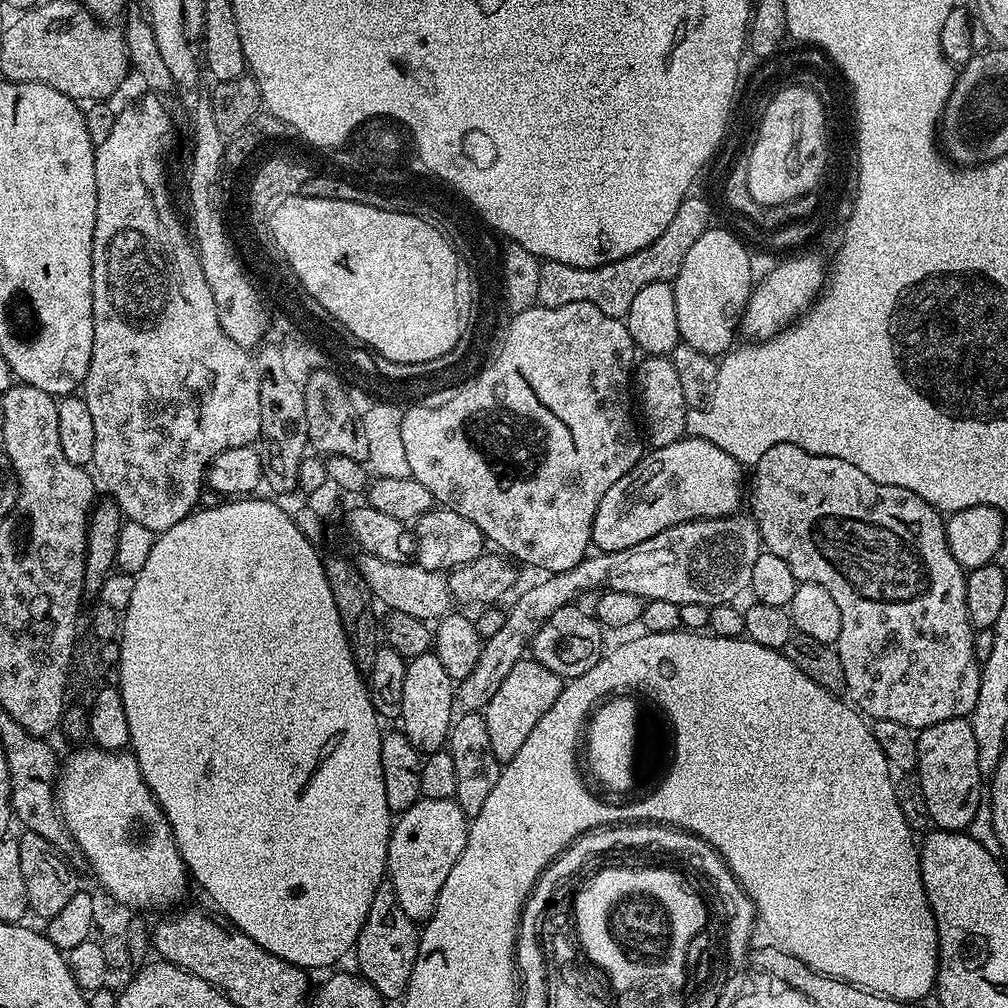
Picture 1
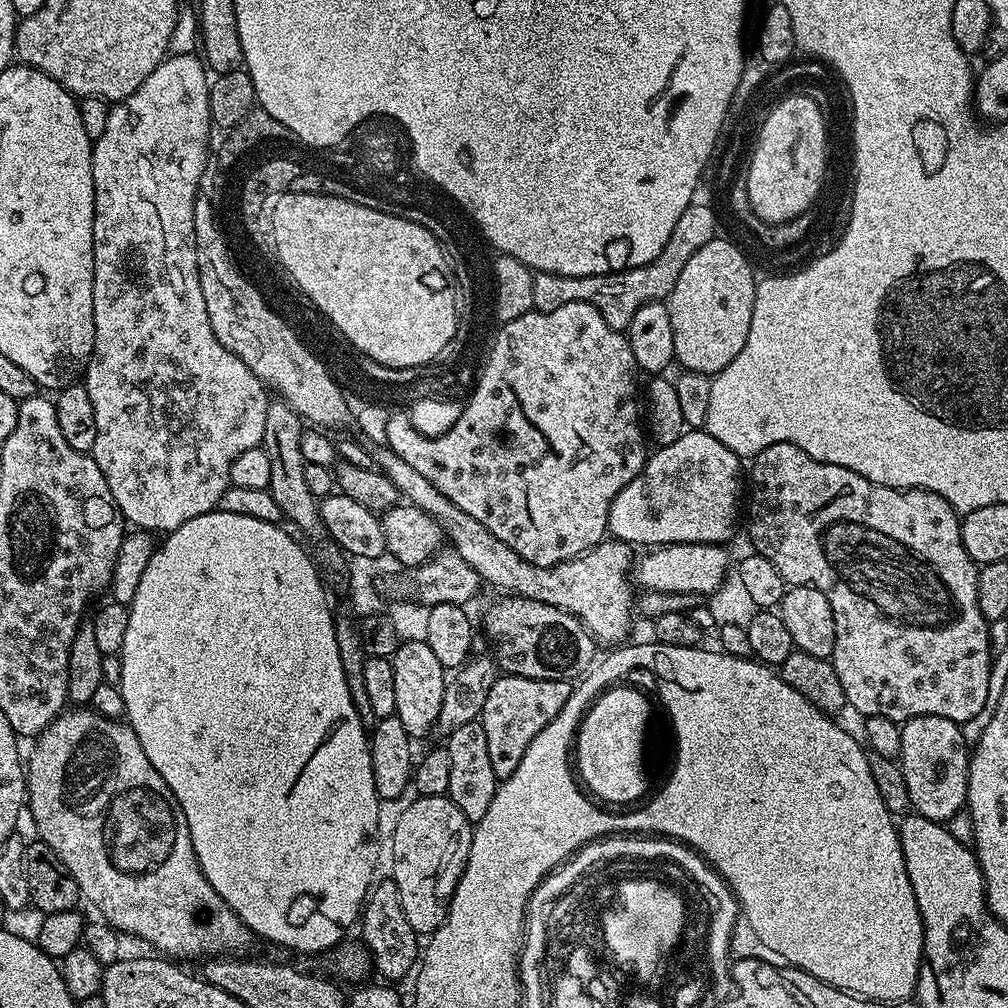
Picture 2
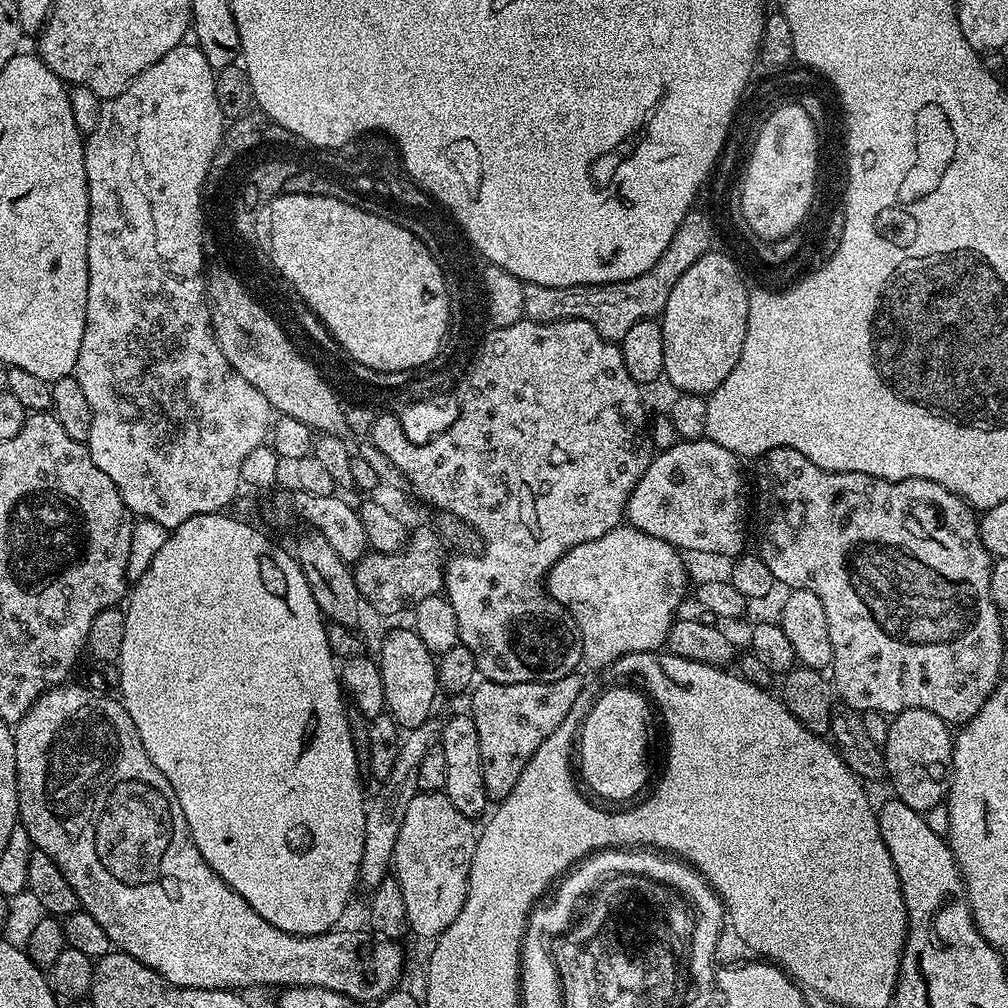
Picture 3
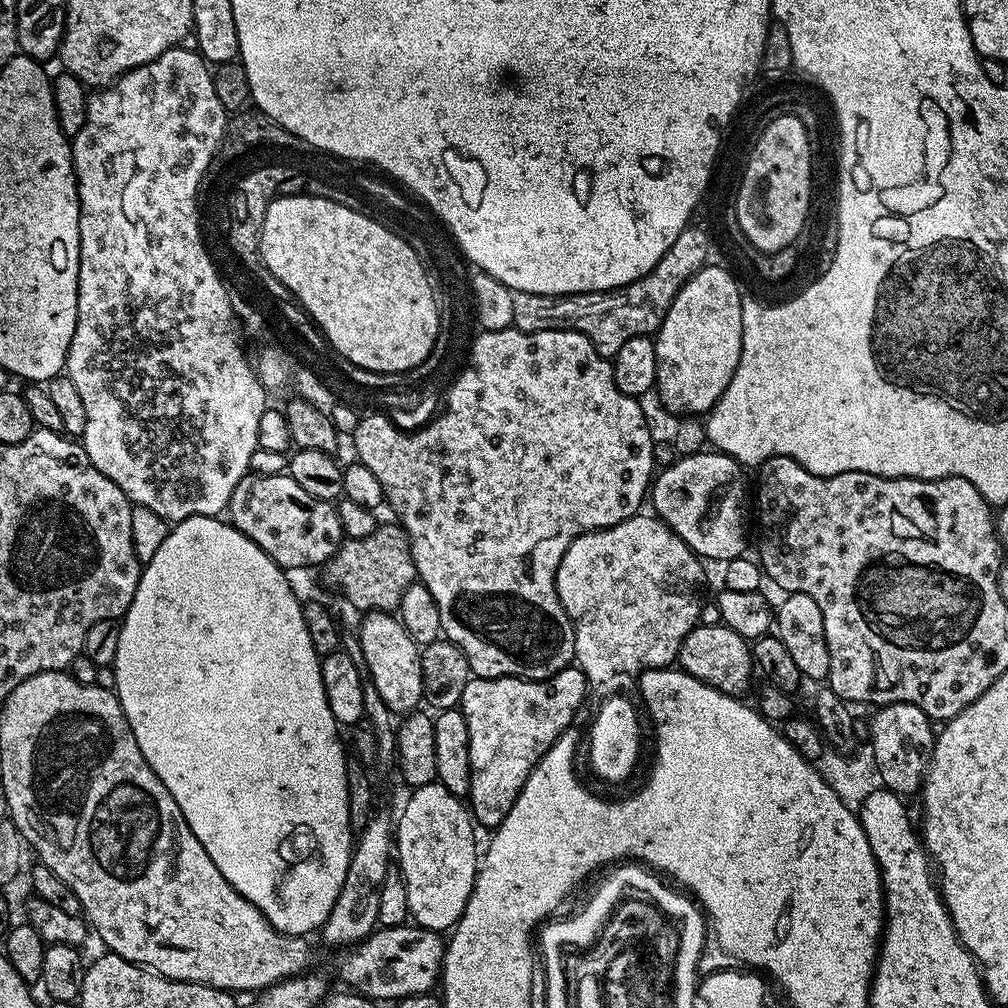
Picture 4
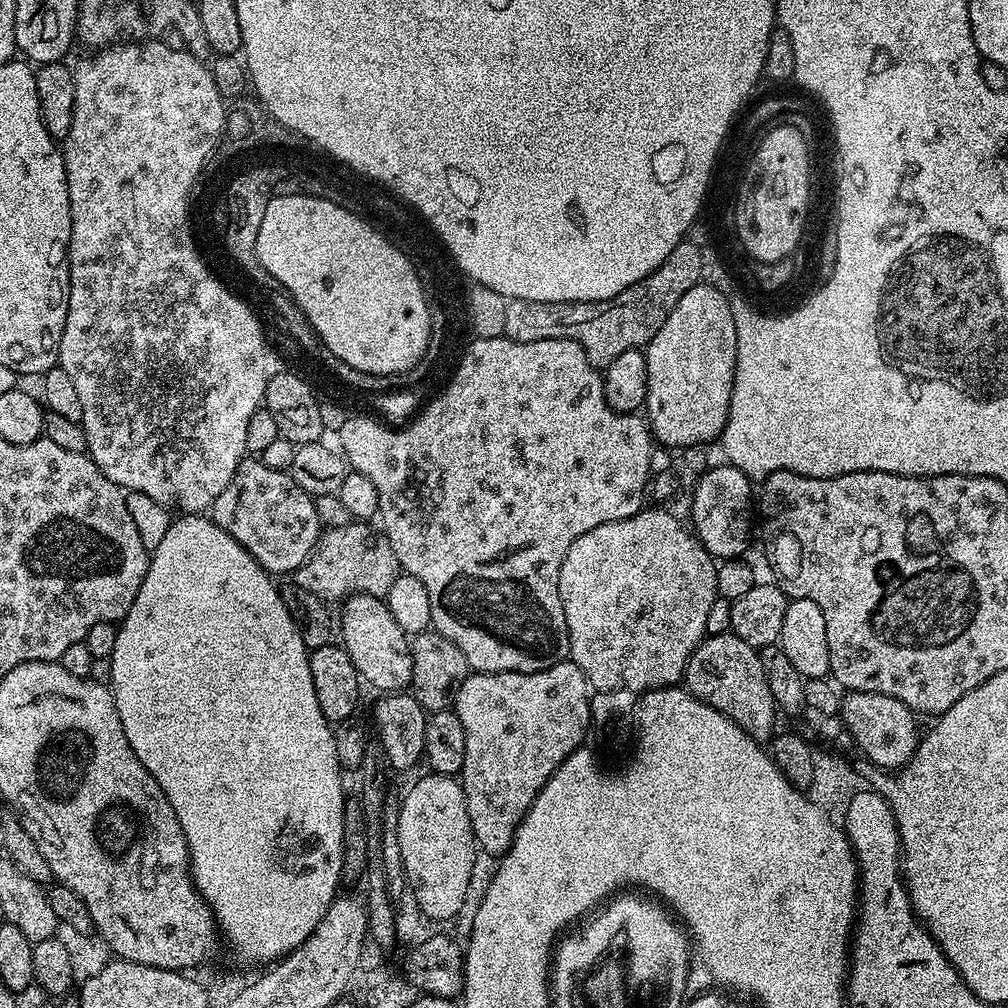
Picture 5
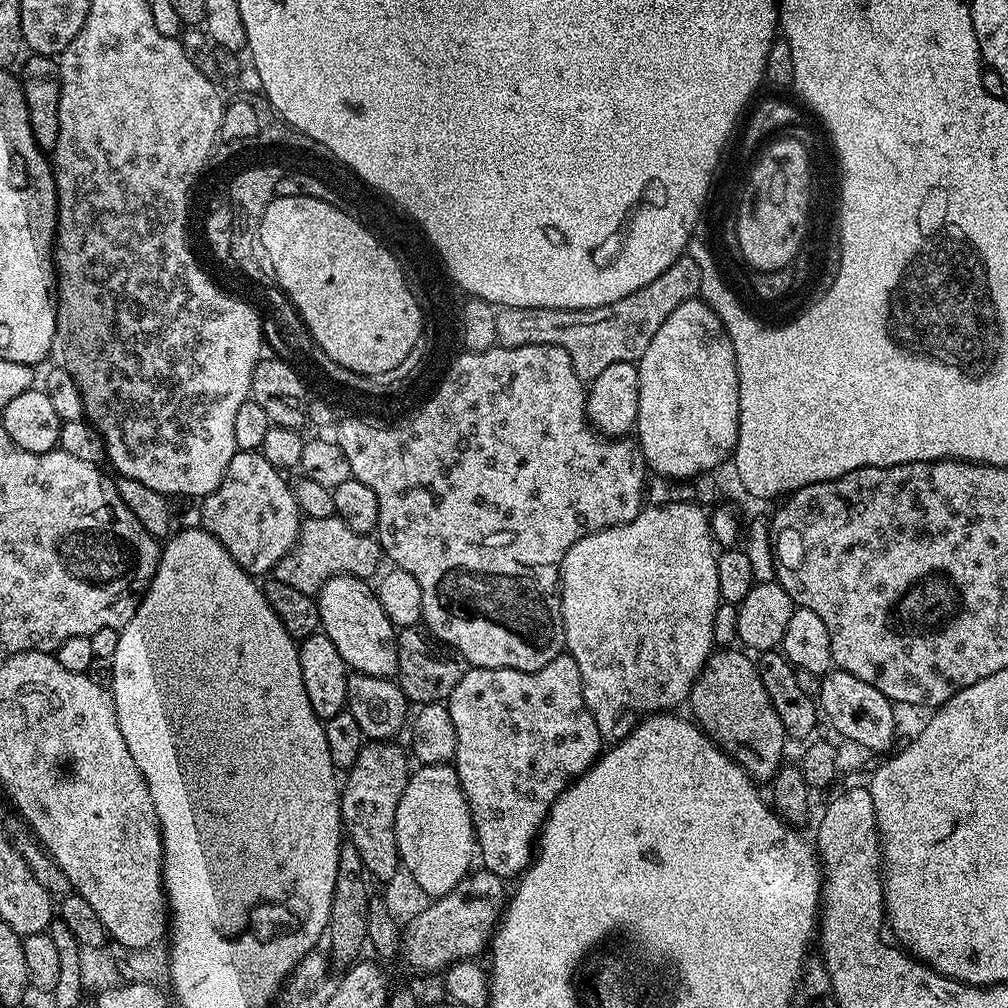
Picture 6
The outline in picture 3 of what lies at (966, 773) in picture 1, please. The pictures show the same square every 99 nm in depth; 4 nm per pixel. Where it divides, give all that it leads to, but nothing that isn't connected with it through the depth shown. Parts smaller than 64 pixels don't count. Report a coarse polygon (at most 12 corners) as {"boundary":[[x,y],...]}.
{"boundary":[[891,717],[882,745],[895,799],[928,814],[952,779],[950,725]]}

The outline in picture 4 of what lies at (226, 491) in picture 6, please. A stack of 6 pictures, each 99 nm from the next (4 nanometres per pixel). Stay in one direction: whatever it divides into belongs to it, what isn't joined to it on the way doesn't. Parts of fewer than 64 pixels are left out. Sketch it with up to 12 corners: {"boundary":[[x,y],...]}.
{"boundary":[[287,474],[243,476],[226,516],[285,570],[346,539]]}

